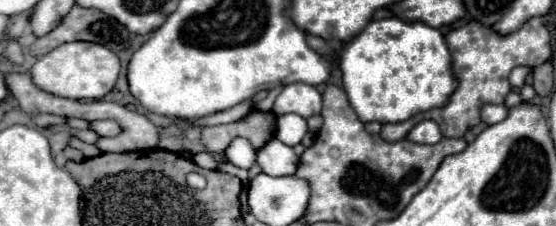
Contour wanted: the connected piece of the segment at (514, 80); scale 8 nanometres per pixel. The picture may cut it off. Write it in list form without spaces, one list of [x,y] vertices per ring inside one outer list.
[[[515,67],[515,69],[511,71],[511,75],[509,75],[509,83],[511,83],[513,87],[521,87],[521,85],[525,83],[527,73],[529,73],[529,67]]]

